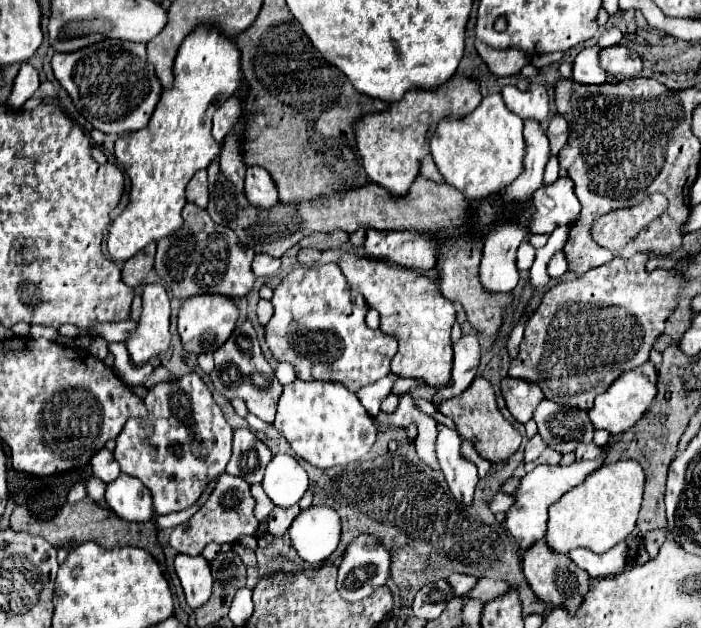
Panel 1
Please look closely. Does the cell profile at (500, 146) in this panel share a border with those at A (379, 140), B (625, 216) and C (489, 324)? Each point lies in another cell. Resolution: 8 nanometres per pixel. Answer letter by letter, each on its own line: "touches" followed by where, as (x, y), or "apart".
A: touches (452, 116)
B: apart
C: touches (457, 190)

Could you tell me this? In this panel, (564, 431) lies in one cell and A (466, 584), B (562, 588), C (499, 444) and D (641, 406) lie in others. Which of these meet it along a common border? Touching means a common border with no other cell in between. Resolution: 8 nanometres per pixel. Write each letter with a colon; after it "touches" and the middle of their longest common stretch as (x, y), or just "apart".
A: apart
B: apart
C: apart
D: touches (590, 421)

